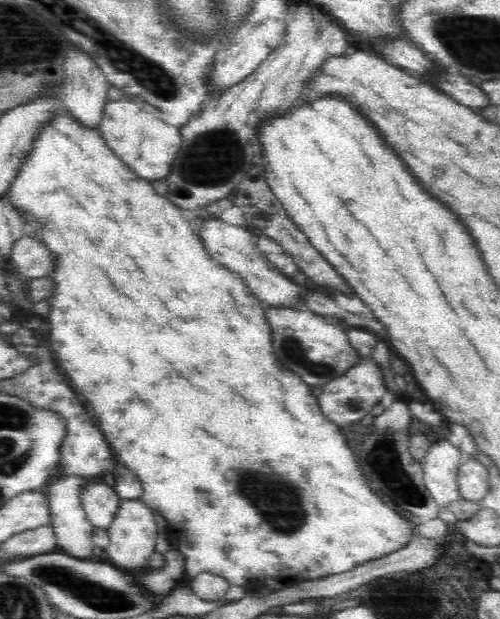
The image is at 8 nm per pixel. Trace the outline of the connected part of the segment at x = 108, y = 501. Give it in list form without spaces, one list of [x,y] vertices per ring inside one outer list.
[[[87,482],[79,495],[86,516],[95,527],[108,529],[109,524],[118,512],[119,503],[123,500],[113,487],[103,483]]]

